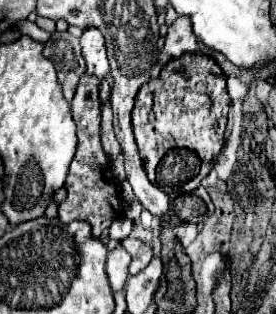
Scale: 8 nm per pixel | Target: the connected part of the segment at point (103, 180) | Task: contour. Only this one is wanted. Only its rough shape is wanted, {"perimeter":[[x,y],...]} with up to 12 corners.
{"perimeter":[[83,74],[71,114],[77,152],[59,220],[93,236],[121,216],[99,140],[99,78]]}

